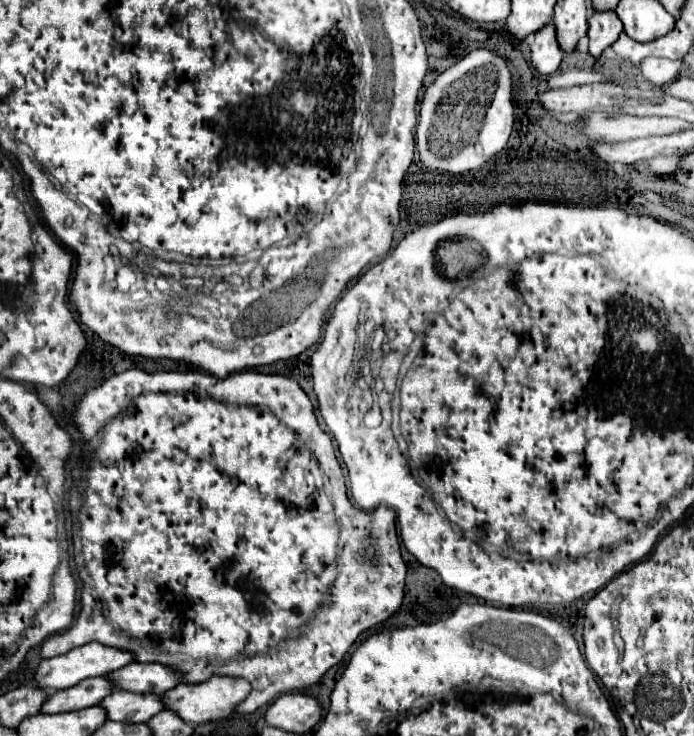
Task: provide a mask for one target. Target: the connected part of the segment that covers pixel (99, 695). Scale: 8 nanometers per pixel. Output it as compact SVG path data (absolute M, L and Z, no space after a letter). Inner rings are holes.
M92 677L88 681L80 681L74 687L52 691L50 697L42 703L40 713L54 715L54 713L68 713L68 711L86 709L86 707L98 705L100 699L104 699L112 691L114 689L112 689L112 685L108 685L106 677ZM64 707L74 707L74 709L64 709Z

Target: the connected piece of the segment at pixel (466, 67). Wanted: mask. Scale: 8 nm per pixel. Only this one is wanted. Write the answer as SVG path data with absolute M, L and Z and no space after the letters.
M488 49L468 53L462 61L440 73L420 101L416 127L420 163L450 175L480 169L506 147L514 123L512 113L512 77L506 59Z

